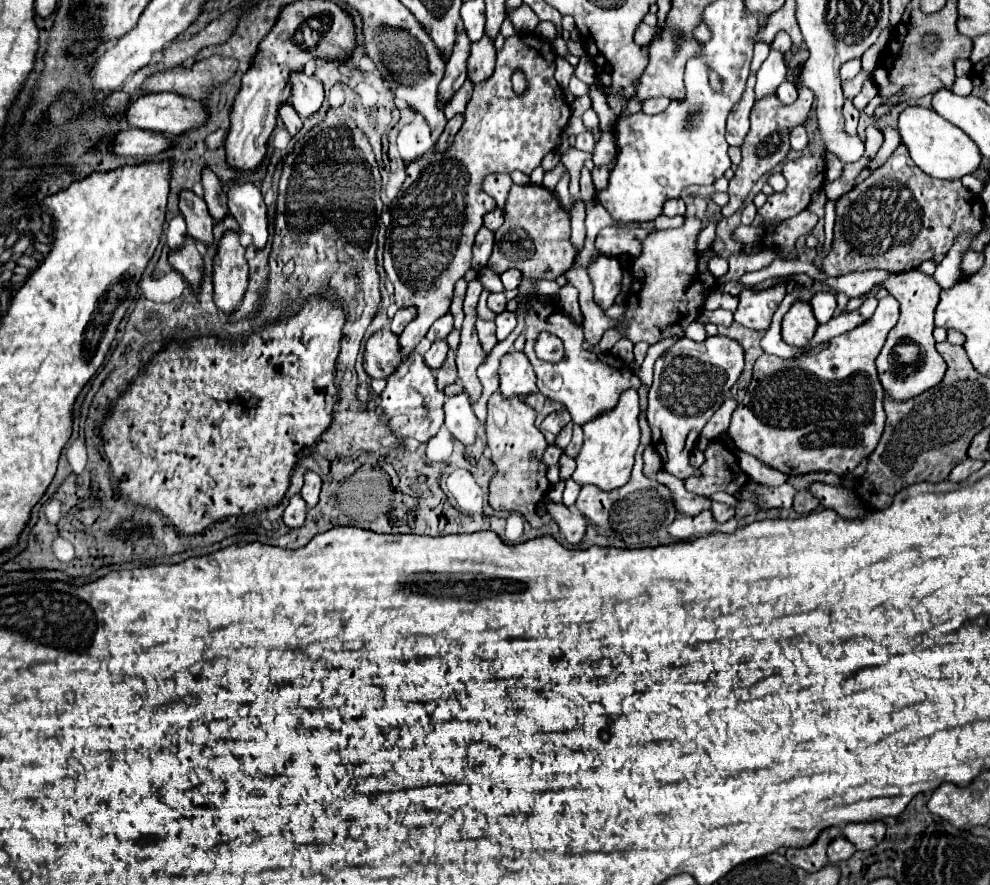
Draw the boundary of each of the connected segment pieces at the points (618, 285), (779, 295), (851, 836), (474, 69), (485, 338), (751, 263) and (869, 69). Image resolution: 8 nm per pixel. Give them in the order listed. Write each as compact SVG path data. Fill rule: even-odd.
M596 254L588 266L588 276L594 286L594 302L606 310L622 290L622 266L614 256Z
M776 284L766 290L744 286L738 296L740 306L734 312L734 318L738 318L738 322L748 328L766 330L784 296L786 296L786 284Z
M882 820L876 822L860 822L860 824L846 824L844 836L856 844L858 850L868 850L876 846L886 833L886 826Z
M484 34L478 42L472 44L472 56L468 58L468 76L474 84L480 84L494 72L494 60L496 60L496 48L494 40Z
M478 320L478 322L476 322L476 330L478 330L478 338L480 338L480 344L482 344L482 350L484 350L484 352L490 352L490 350L498 344L496 334L494 334L494 330L496 330L494 322Z
M762 250L758 254L744 254L740 252L738 256L732 256L729 258L729 269L725 275L718 279L718 282L723 284L728 281L738 281L738 278L744 274L744 272L754 272L754 270L762 270L766 268L768 264L772 264L776 260L776 254L770 250Z
M884 32L884 36L880 36L880 40L878 40L870 50L866 50L864 56L862 56L862 70L864 70L870 78L872 78L874 70L876 70L876 66L878 66L878 60L880 60L880 54L882 54L886 42L888 42L888 36L890 36L890 34Z

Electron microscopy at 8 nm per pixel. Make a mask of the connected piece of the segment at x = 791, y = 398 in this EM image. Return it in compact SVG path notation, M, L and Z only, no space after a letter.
M888 294L880 298L872 318L850 332L832 338L830 346L814 356L784 360L762 354L754 364L754 378L746 390L746 396L732 414L728 434L734 444L786 476L800 476L808 472L834 472L838 476L850 474L864 460L864 456L872 454L884 430L884 388L878 380L874 360L880 354L888 332L896 326L898 314L900 304L892 294Z

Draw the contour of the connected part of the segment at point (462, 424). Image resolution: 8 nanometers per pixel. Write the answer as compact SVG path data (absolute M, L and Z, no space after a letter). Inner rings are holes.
M462 392L458 396L452 396L446 400L444 404L444 412L446 412L446 422L444 426L448 428L448 432L460 440L464 446L470 446L476 442L476 430L480 426L478 418L474 416L472 404L468 400L468 394Z

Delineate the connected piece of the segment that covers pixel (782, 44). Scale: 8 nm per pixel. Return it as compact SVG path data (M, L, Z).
M778 32L778 34L776 34L776 38L774 38L774 42L771 44L772 49L775 49L781 53L790 50L791 46L792 40L786 32Z

